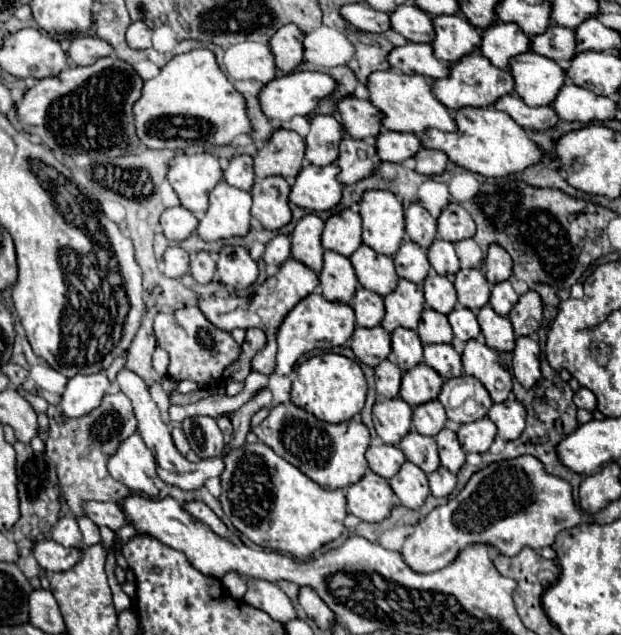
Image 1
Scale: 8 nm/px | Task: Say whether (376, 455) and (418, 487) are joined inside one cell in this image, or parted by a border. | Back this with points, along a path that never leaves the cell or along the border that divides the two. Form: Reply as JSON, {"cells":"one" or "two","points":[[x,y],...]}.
{"cells":"two","points":[[388,479],[394,476],[394,474],[398,473],[398,470],[402,467],[402,464],[404,464],[404,462],[407,459]]}

